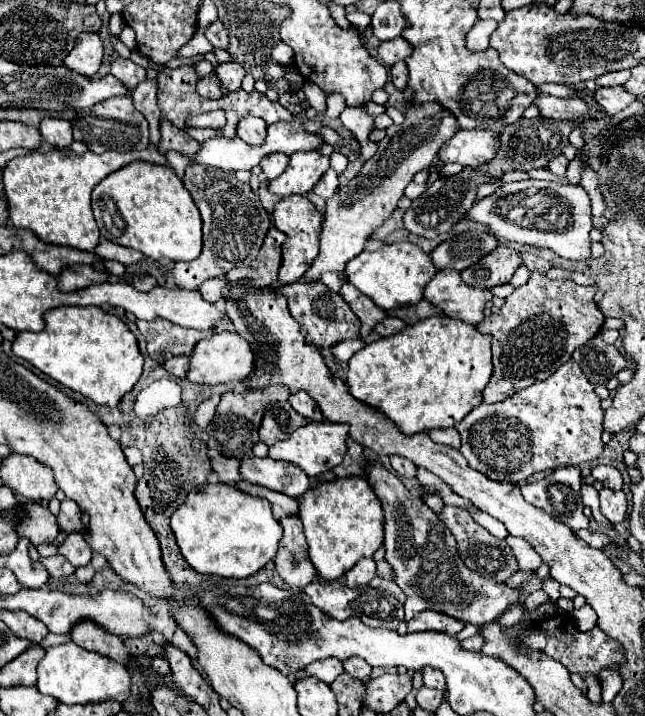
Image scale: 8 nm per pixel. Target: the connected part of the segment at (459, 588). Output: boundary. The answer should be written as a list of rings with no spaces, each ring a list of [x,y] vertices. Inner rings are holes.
[[[368,461],[364,471],[366,471],[368,483],[372,485],[372,489],[384,509],[384,537],[386,537],[384,539],[384,547],[386,547],[384,559],[392,567],[394,583],[406,593],[406,603],[404,603],[406,619],[412,619],[420,611],[438,611],[438,613],[454,617],[462,623],[486,625],[486,623],[496,621],[504,611],[508,611],[510,607],[514,607],[520,601],[522,589],[508,587],[506,583],[498,583],[490,577],[482,577],[464,565],[464,561],[458,557],[458,547],[456,547],[454,535],[446,529],[446,525],[442,525],[442,519],[436,513],[432,513],[432,509],[420,497],[412,495],[392,471],[388,471],[382,463],[376,463],[376,461]]]

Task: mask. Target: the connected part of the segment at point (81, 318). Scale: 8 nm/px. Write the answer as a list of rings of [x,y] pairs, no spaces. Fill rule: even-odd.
[[[56,307],[44,319],[44,331],[22,331],[16,335],[12,343],[16,357],[26,359],[42,373],[98,405],[116,407],[134,389],[142,375],[144,357],[138,349],[138,339],[120,317],[100,307]]]

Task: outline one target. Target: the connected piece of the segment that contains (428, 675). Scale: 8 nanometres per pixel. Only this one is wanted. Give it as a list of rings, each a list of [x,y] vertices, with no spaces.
[[[426,667],[424,669],[424,685],[426,687],[432,687],[432,689],[446,691],[446,677],[444,677],[442,671],[432,669],[432,667]]]

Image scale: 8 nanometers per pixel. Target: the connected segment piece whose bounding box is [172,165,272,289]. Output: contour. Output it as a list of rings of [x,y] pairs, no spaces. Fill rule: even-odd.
[[[206,165],[186,167],[184,187],[190,191],[196,207],[200,209],[204,223],[204,249],[194,261],[176,263],[172,269],[174,283],[180,289],[200,289],[206,279],[224,277],[234,267],[246,267],[258,255],[272,221],[262,207],[258,195],[248,183],[238,181],[236,173],[226,173],[224,169],[210,169]]]

